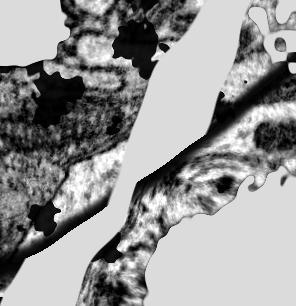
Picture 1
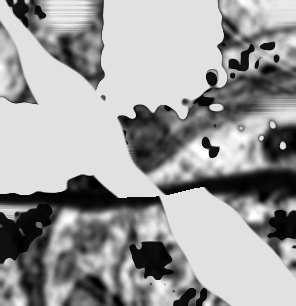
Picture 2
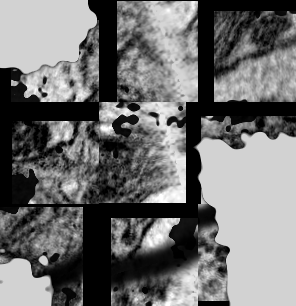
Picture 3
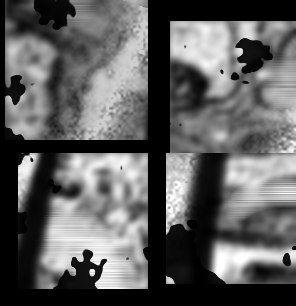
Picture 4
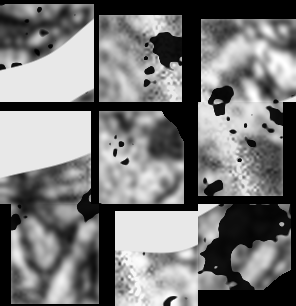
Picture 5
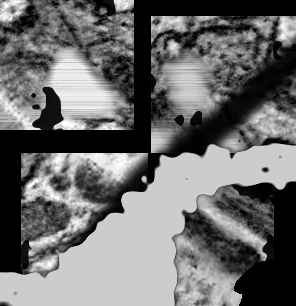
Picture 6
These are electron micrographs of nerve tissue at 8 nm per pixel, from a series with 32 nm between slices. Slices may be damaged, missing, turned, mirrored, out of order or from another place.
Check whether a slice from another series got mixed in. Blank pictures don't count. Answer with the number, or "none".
5

